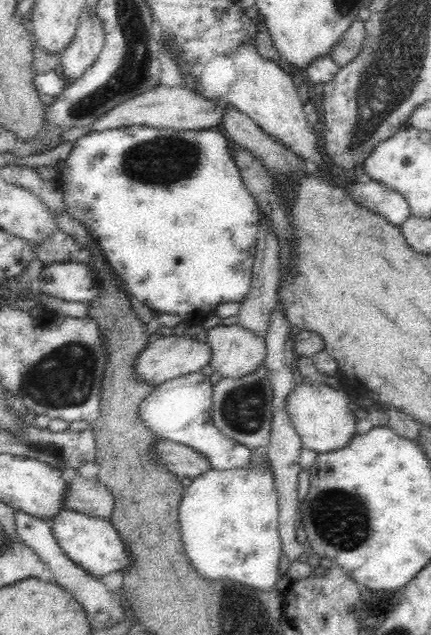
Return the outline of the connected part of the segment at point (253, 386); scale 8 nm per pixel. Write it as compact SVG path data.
M265 362L257 365L253 373L239 378L222 377L212 388L212 421L219 431L236 443L251 450L265 451L272 440L273 386L269 382L269 372Z

